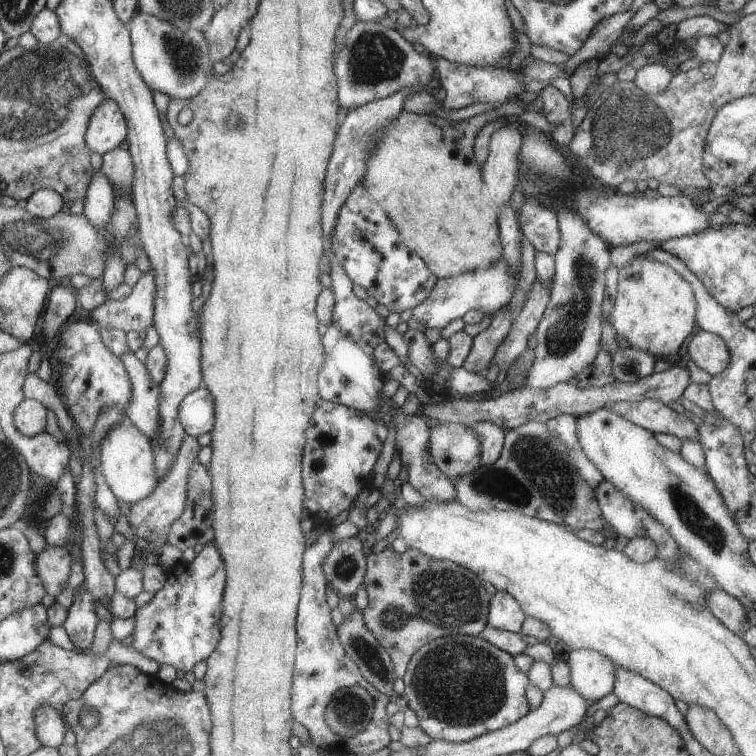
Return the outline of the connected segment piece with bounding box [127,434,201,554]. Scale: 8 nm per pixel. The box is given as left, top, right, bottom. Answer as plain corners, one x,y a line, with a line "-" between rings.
187,434
181,444
180,452
177,454
177,461
165,479
158,482
152,494
141,501
130,504
130,514
127,516
127,520
134,538
137,538
141,543
150,542
152,547
155,548
156,554
160,554
162,546
167,542
167,534
171,522
174,522
174,519
180,516
185,507
190,465
197,460
197,454
200,449
201,446
198,445
198,439

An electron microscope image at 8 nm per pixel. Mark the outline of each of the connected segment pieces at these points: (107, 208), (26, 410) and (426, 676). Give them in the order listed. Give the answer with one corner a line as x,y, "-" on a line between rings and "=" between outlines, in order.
104,171
93,173
83,204
84,214
101,230
116,209
114,188
=
24,399
14,411
14,426
24,436
33,437
46,430
46,407
37,400
=
448,635
419,648
410,659
403,676
407,706
416,712
419,727
433,739
453,743
478,738
516,722
529,711
525,690
530,679
516,665
514,657
481,636

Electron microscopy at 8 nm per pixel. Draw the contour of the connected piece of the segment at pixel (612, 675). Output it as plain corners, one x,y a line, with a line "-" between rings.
590,649
569,654
571,686
587,701
598,701
614,690
617,666
603,654

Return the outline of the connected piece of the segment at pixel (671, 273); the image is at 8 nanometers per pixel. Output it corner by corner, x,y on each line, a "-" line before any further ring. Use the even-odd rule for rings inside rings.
636,255
619,270
617,296
615,306
606,319
612,324
620,336
624,336
630,347
654,354
654,356
670,356
680,350
684,340
692,334
696,326
697,300
692,285
671,266
655,261
648,255

